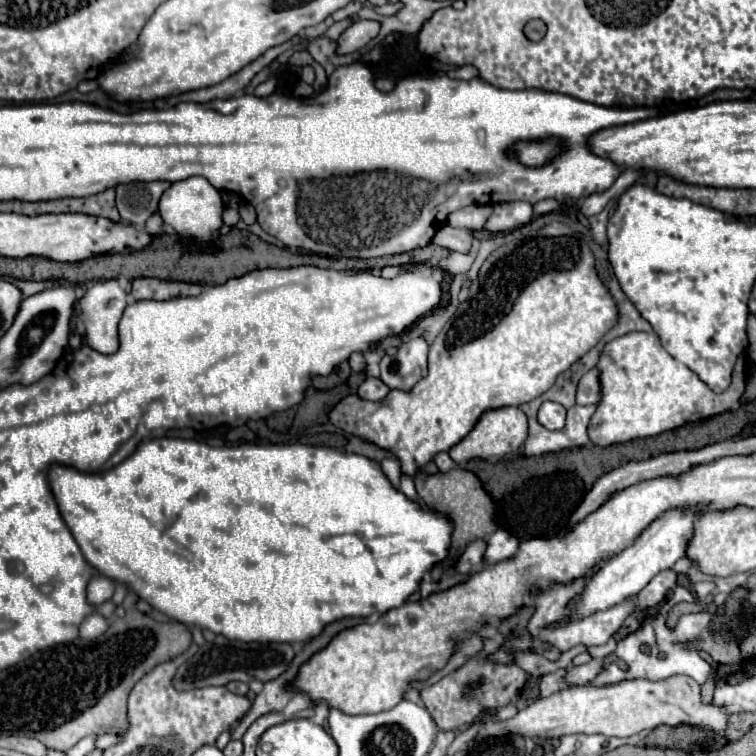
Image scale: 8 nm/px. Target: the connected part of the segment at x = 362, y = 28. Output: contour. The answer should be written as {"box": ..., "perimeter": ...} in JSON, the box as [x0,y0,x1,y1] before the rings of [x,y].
{"box":[338,20,380,54],"perimeter":[[[358,20],[352,26],[348,26],[340,38],[338,38],[338,54],[358,52],[362,46],[366,46],[370,40],[374,40],[380,32],[380,22],[376,20]]]}

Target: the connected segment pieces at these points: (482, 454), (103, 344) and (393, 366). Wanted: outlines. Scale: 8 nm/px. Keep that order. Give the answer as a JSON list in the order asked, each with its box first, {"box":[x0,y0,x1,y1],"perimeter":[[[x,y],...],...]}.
[{"box":[448,406,528,464],"perimeter":[[[504,406],[504,408],[496,408],[496,410],[486,410],[476,426],[468,432],[468,436],[464,436],[456,446],[452,446],[448,450],[450,458],[460,464],[464,460],[472,460],[472,458],[490,458],[490,456],[504,456],[516,448],[520,448],[524,444],[528,436],[528,420],[526,414],[516,408],[516,406]]]},{"box":[80,280,128,354],"perimeter":[[[102,280],[94,282],[84,296],[80,298],[80,316],[84,322],[84,340],[88,346],[102,354],[114,354],[118,350],[118,322],[122,318],[122,312],[128,304],[128,294],[126,290],[120,288],[118,280]]]},{"box":[380,338,428,392],"perimeter":[[[414,338],[398,348],[394,356],[384,356],[380,362],[380,380],[390,390],[410,392],[418,380],[428,374],[428,344],[424,338]]]}]

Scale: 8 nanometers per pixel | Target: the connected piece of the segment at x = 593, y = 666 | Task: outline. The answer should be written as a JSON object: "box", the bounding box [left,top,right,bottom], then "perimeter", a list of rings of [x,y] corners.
{"box":[566,658,604,686],"perimeter":[[[592,658],[590,662],[586,662],[586,664],[582,664],[582,666],[570,666],[570,668],[568,668],[568,674],[566,674],[566,680],[568,680],[568,684],[572,684],[572,686],[590,684],[602,670],[604,670],[604,662]]]}

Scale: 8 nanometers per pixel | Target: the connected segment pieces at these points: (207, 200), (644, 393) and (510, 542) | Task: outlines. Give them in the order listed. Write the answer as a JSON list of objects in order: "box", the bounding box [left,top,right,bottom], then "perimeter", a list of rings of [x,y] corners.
[{"box":[160,178,222,250],"perimeter":[[[188,178],[184,182],[174,182],[160,198],[160,216],[164,224],[176,228],[182,238],[194,238],[204,250],[214,250],[212,240],[218,238],[222,226],[222,198],[220,192],[206,178]]]},{"box":[590,332,746,446],"perimeter":[[[630,332],[614,338],[604,346],[598,362],[602,400],[590,420],[590,440],[596,446],[610,446],[634,438],[656,436],[700,418],[710,418],[730,410],[742,396],[746,386],[744,362],[732,372],[732,384],[716,394],[688,366],[672,358],[654,332]]]},{"box":[486,530,520,564],"perimeter":[[[496,530],[490,538],[488,538],[488,548],[486,548],[486,564],[498,564],[502,560],[510,560],[514,558],[514,554],[518,552],[520,540],[516,536],[512,536],[508,530]]]}]

